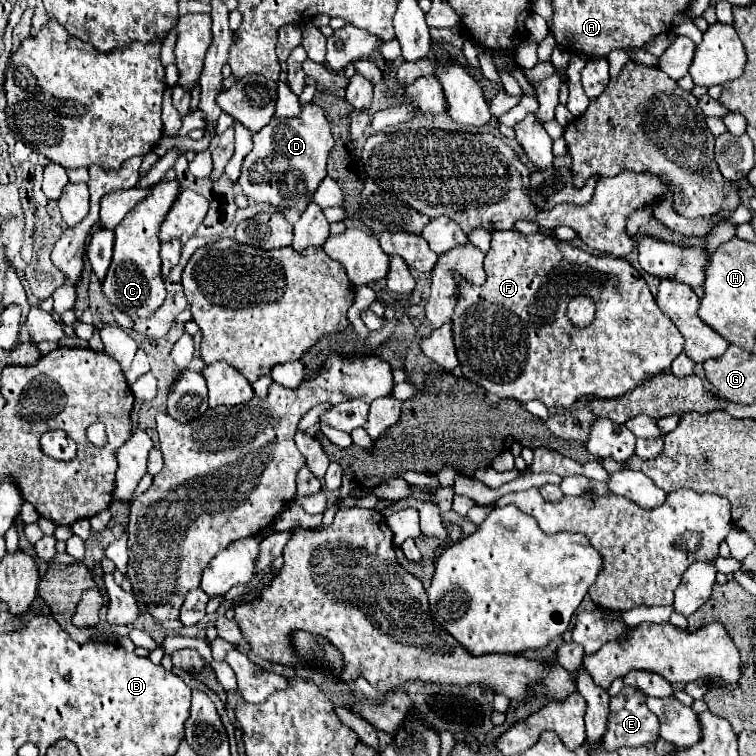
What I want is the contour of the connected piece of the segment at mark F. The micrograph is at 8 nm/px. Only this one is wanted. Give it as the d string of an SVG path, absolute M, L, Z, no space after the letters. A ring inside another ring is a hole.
M510 229L510 231L494 231L492 235L492 243L490 243L490 251L484 257L484 271L486 271L486 281L484 285L468 285L460 273L452 273L456 283L458 283L458 299L456 299L456 307L452 313L452 333L454 333L454 345L456 345L456 355L458 355L458 363L462 367L462 373L468 381L476 383L478 387L484 389L486 393L486 401L496 405L504 399L516 399L520 403L528 403L532 399L542 401L548 409L568 409L572 407L576 401L580 399L614 399L620 397L628 391L632 391L634 387L638 387L640 383L644 383L648 377L660 373L660 371L668 371L672 361L682 353L682 335L678 333L676 325L660 313L654 295L650 293L644 277L626 261L626 259L616 259L616 257L606 257L606 255L592 255L588 251L582 251L578 247L572 247L568 241L558 241L552 235L546 233L532 233L532 235L520 235L518 231ZM586 293L588 297L594 299L596 303L596 319L586 327L586 329L576 329L568 317L566 317L566 309L568 309L568 301L574 295Z

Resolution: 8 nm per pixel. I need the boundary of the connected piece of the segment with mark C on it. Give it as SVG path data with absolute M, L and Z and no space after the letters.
M178 181L158 183L152 187L152 193L134 205L134 209L124 217L124 221L114 229L116 243L114 243L114 259L102 283L104 297L122 313L130 317L150 317L166 297L164 281L160 277L160 239L158 229L162 217L166 217L170 203L178 195Z

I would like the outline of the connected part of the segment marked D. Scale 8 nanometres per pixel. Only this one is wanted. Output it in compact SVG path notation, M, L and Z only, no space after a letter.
M302 103L302 111L296 119L272 119L270 125L266 125L264 129L260 129L258 133L252 135L252 141L254 141L254 147L244 157L242 175L238 179L238 185L242 187L244 195L258 203L262 201L262 203L270 203L270 205L276 205L282 209L294 207L298 211L304 211L306 205L312 201L316 187L326 177L326 161L328 161L328 155L334 145L334 137L332 137L328 121L324 117L324 111L312 103Z

